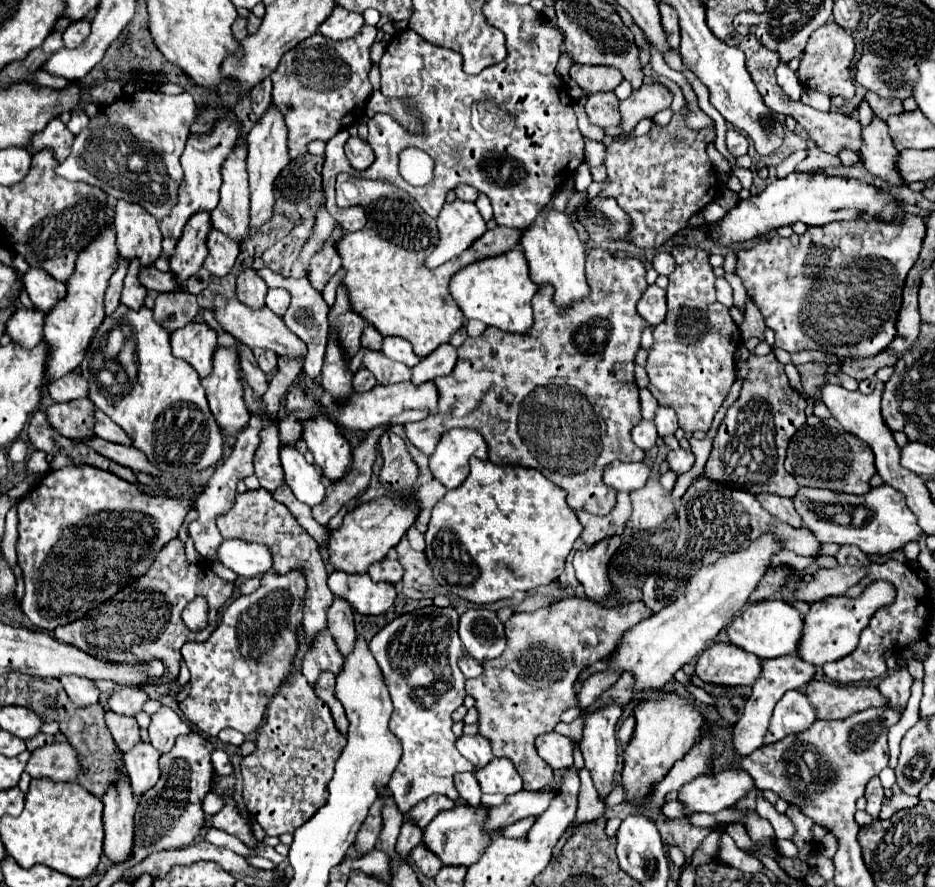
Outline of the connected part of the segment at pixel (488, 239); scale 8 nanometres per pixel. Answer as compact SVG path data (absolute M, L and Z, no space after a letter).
M338 174L336 202L342 206L362 206L368 222L362 230L346 234L336 242L336 250L346 270L342 286L348 290L350 308L372 324L382 336L400 336L412 344L412 350L424 358L440 344L450 342L452 334L462 328L464 316L448 292L452 274L470 262L486 256L498 256L518 246L522 230L498 226L488 230L480 242L472 244L458 258L428 270L424 258L438 242L436 220L430 218L412 196L388 180L366 180L350 174Z

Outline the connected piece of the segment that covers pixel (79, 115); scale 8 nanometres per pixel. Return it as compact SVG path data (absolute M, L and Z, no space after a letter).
M78 108L78 110L72 110L72 118L66 126L68 126L68 130L72 130L72 134L78 134L80 130L84 130L88 126L88 122L90 122L90 118L84 114L82 108Z

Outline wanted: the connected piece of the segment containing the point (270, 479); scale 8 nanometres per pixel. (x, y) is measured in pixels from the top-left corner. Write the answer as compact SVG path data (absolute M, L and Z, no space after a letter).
M266 422L262 442L256 450L254 458L254 468L256 476L260 480L260 486L268 492L274 492L282 482L284 482L284 472L280 466L280 456L278 456L278 434L276 434L278 422Z

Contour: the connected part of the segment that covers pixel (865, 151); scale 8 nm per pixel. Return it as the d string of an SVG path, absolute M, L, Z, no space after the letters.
M874 116L872 124L862 130L864 146L862 146L862 164L864 168L876 176L886 180L890 186L902 186L904 180L898 172L898 150L892 146L892 138L888 134L888 124L880 122Z

